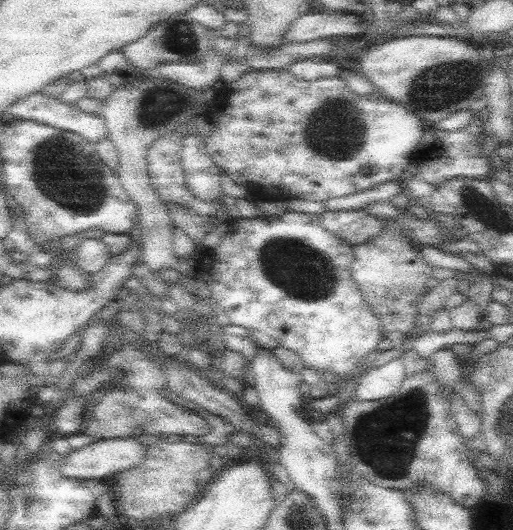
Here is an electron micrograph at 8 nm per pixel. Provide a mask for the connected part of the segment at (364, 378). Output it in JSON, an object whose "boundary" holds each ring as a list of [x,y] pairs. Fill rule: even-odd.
{"boundary":[[[399,356],[371,370],[360,371],[351,385],[357,389],[357,400],[377,401],[397,393],[406,379],[404,363]]]}

